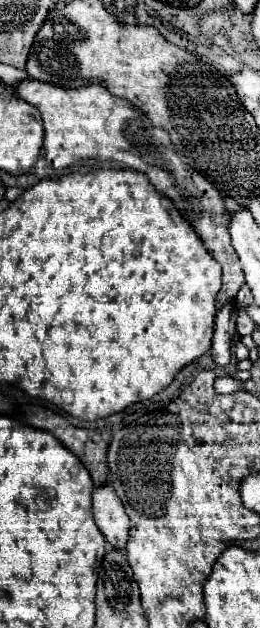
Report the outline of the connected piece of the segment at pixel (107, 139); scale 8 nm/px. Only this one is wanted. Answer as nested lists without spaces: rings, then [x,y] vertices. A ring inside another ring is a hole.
[[[24,79],[16,85],[16,93],[30,105],[38,107],[44,121],[44,157],[54,169],[70,167],[80,159],[100,159],[146,173],[156,191],[174,201],[176,209],[192,223],[200,239],[206,243],[210,255],[222,265],[224,277],[216,307],[222,307],[236,297],[238,289],[244,285],[244,273],[230,243],[226,205],[218,189],[184,161],[164,129],[152,127],[146,115],[142,119],[142,111],[128,105],[126,99],[110,95],[108,89],[98,83],[78,89],[62,89],[36,79]]]

